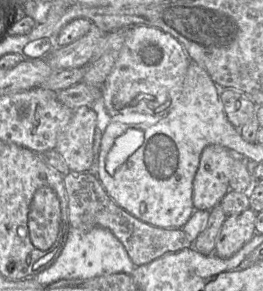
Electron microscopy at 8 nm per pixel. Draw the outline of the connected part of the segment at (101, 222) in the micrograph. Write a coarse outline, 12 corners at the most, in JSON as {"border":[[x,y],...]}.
{"border":[[94,174],[64,176],[70,227],[109,229],[135,267],[192,246],[119,207]]}

